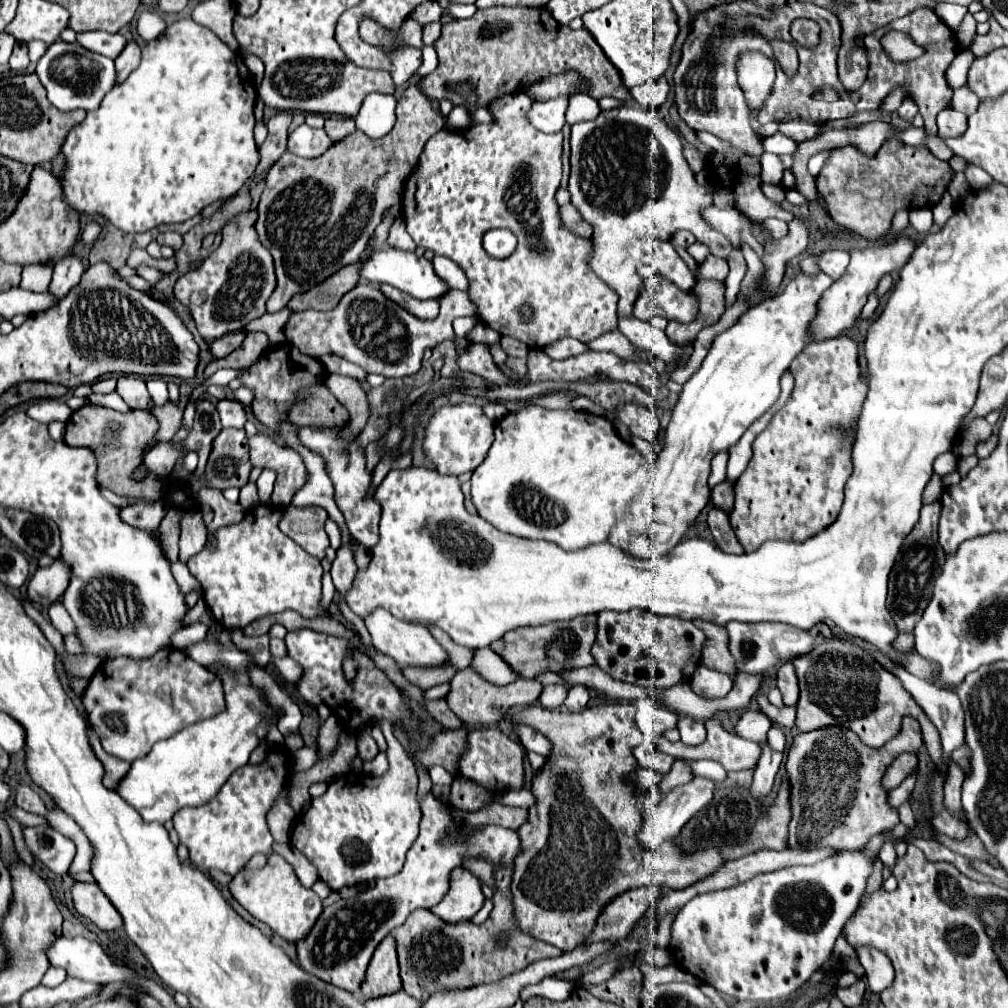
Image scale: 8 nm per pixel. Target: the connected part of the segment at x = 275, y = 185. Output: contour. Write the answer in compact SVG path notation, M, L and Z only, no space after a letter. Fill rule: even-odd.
M407 89L397 103L397 123L389 135L381 139L369 139L363 133L353 131L341 141L333 143L323 155L315 159L303 159L289 151L285 151L279 157L279 161L271 167L267 175L267 185L257 207L259 209L257 233L261 243L271 251L277 271L277 289L267 301L267 313L281 311L291 301L293 295L305 293L307 289L319 285L323 279L331 277L331 273L339 271L341 267L359 261L369 237L383 219L385 209L401 203L403 183L415 169L423 145L429 141L431 135L435 135L443 127L445 119L431 107L427 97L421 95L417 89ZM317 183L327 193L331 193L329 213L319 209L321 205L317 203Z

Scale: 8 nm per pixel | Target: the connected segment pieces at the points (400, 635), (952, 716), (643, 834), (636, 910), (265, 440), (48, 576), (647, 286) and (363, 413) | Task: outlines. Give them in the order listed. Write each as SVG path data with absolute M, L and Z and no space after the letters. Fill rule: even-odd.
M377 609L369 617L365 617L365 625L367 625L367 631L371 633L375 649L381 651L383 655L395 659L395 663L401 669L403 667L443 667L443 665L451 663L447 651L433 639L429 629L423 625L411 625L407 621L399 621L399 619L391 617L391 613L385 609Z
M873 653L873 657L875 657L887 671L891 671L895 677L901 679L903 687L915 697L915 701L923 707L923 711L927 713L927 717L931 719L931 723L939 729L939 733L941 733L941 745L943 745L943 755L945 755L945 757L949 757L951 751L955 751L957 747L961 747L961 745L965 743L965 713L963 713L961 701L959 701L959 697L955 695L955 691L935 689L931 683L927 683L927 681L923 681L923 679L911 675L909 671L905 671L905 669L901 669L901 667L895 667L895 665L889 663L881 653Z
M695 777L691 783L681 785L681 787L675 787L673 791L669 791L669 793L661 799L659 807L657 807L653 813L649 813L649 815L643 817L643 825L641 825L639 833L637 833L639 845L641 845L643 849L647 849L647 851L655 851L655 849L659 849L665 841L677 837L679 831L681 831L681 827L683 827L697 811L701 811L701 809L713 799L713 789L715 789L715 781L703 779L703 777Z
M639 887L621 893L613 901L603 907L599 919L595 921L595 929L585 941L607 941L607 937L615 937L617 941L625 939L633 925L645 915L647 907L655 899L659 889L653 887Z
M257 433L249 439L249 455L253 467L275 469L279 473L271 499L275 507L287 507L295 491L303 487L307 479L307 469L301 455L267 433Z
M61 557L53 561L49 567L39 567L35 577L29 581L29 599L41 605L51 605L59 601L71 581L71 567L63 563Z
M651 275L643 281L643 287L633 305L633 316L647 322L654 316L663 316L689 323L697 317L697 311L697 297L691 291L677 289L661 275Z
M327 373L327 379L323 381L325 387L339 399L339 403L349 411L351 421L349 425L341 431L343 439L355 439L363 431L367 417L369 417L369 407L367 407L367 395L359 389L355 379Z

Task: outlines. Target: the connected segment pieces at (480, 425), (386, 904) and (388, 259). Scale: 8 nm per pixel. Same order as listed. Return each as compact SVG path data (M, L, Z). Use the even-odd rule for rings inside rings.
M449 403L431 415L425 427L423 453L433 463L433 469L437 469L443 475L457 477L463 473L473 473L479 467L479 463L483 463L483 457L487 455L491 441L493 441L493 421L485 417L479 405Z
M431 791L423 797L421 811L421 833L413 847L407 851L407 861L403 869L393 877L379 879L373 889L361 891L357 897L339 899L331 907L325 907L311 933L297 943L299 965L307 973L339 989L357 993L365 979L365 969L375 947L395 927L403 925L411 911L435 907L449 891L451 873L453 869L463 867L463 859L485 859L493 867L513 867L515 857L521 853L517 831L499 825L483 825L471 829L465 835L455 833L453 837L449 837L447 833L459 829L459 825L455 823L449 805L437 799Z
M381 249L377 251L371 261L360 271L360 276L373 283L389 283L405 293L409 293L415 299L439 299L449 291L449 285L437 277L433 263L427 261L425 257L417 257L415 253L409 251L399 251L399 249Z

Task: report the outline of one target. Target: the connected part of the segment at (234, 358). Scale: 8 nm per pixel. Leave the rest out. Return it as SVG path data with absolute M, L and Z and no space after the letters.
M247 333L247 339L243 341L241 349L239 351L233 351L229 357L225 359L217 359L217 361L211 361L205 369L207 377L213 375L217 369L223 369L223 367L247 367L251 363L255 363L265 351L267 351L267 345L269 345L269 337L265 333Z

